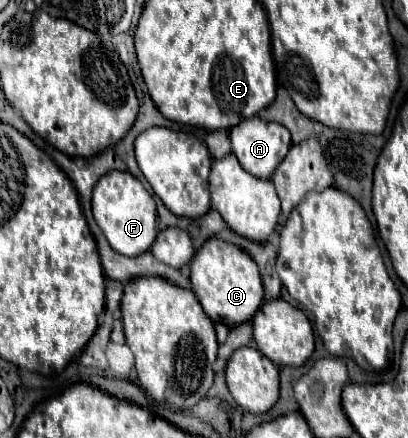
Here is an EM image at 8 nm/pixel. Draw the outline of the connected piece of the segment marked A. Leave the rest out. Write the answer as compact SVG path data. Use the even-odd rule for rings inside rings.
M259 117L243 119L237 127L231 127L229 137L231 137L233 153L239 159L241 167L259 179L269 179L275 167L281 163L281 159L287 155L291 147L291 135L287 127L283 127L281 123L267 123Z

